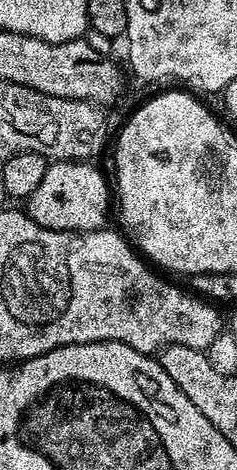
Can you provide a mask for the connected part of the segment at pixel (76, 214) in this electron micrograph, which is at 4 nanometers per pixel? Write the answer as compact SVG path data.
M91 161L57 162L49 165L38 188L26 199L26 212L42 228L51 230L103 230L108 218L110 182Z

